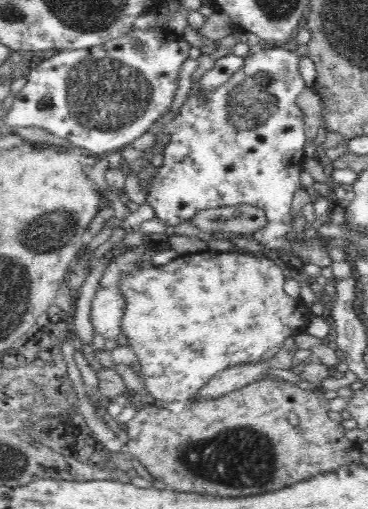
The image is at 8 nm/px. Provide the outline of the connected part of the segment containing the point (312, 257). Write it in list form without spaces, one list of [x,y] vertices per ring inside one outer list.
[[[281,46],[248,55],[244,57],[243,68],[237,70],[227,84],[188,95],[180,113],[164,124],[160,135],[164,134],[169,141],[165,142],[163,162],[152,180],[146,203],[153,207],[155,216],[169,229],[189,220],[200,210],[249,204],[263,209],[268,218],[267,226],[252,235],[259,244],[282,254],[293,254],[305,264],[317,264],[321,268],[331,266],[332,260],[322,239],[305,238],[303,241],[304,237],[300,236],[291,241],[286,238],[294,225],[291,201],[301,187],[299,173],[309,156],[304,114],[296,103],[299,94],[307,87],[299,73],[299,58],[295,51]]]

